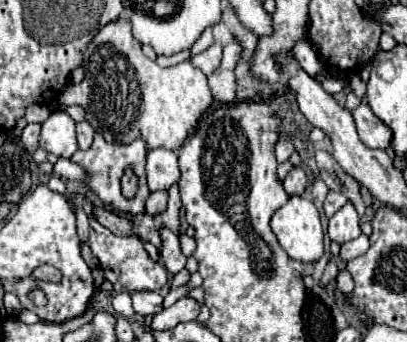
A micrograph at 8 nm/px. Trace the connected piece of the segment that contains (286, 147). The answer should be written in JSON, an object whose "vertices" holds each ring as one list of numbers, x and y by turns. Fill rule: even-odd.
{"vertices":[[291,139,279,141,279,143,275,145,275,159,277,159,277,163,289,161,289,157,291,157,293,151,295,151,295,147,293,147,293,141,291,141]]}

